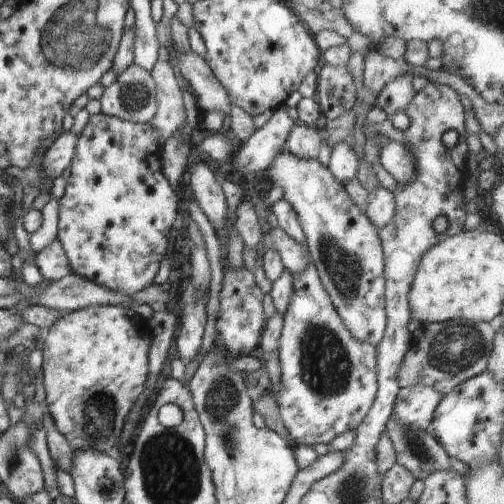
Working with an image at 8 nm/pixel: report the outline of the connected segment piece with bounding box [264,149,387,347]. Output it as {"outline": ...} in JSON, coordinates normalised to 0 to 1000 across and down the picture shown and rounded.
{"outline":[[[563,296],[544,313],[540,329],[524,347],[538,351],[546,371],[563,377],[562,397],[575,401],[579,415],[587,421],[591,440],[603,456],[617,520],[629,534],[635,558],[647,571],[683,647],[706,675],[750,688],[768,647],[766,556],[762,556],[764,518],[758,480],[742,444],[710,409],[704,409],[687,381],[685,365],[669,359],[655,337],[647,329],[637,329],[629,315],[603,317],[591,310],[579,310]]]}

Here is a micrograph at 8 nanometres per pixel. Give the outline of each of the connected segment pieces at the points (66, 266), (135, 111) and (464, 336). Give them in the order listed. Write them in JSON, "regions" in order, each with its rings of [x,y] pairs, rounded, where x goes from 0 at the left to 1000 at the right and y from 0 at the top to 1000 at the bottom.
{"regions":[[[[111,474],[83,500],[71,504],[67,522],[83,544],[85,556],[115,558],[143,544],[139,520],[127,502],[123,484]]],[[[264,125],[234,149],[230,161],[208,175],[202,194],[202,224],[212,230],[230,230],[238,238],[256,242],[300,244],[312,218],[310,171],[298,143]]],[[[925,631],[833,643],[815,661],[819,681],[806,698],[802,722],[790,734],[790,762],[794,768],[845,762],[881,786],[909,762],[956,742],[966,736],[976,700],[982,647],[978,639],[937,639]]]]}

